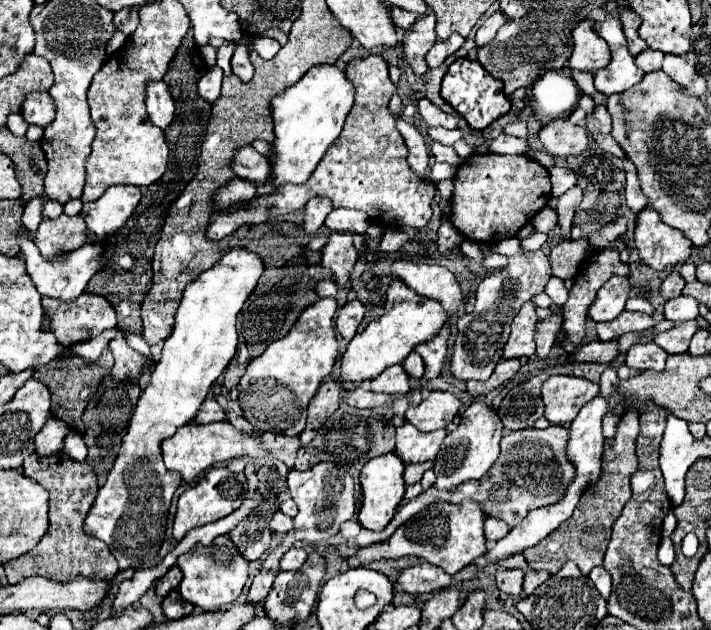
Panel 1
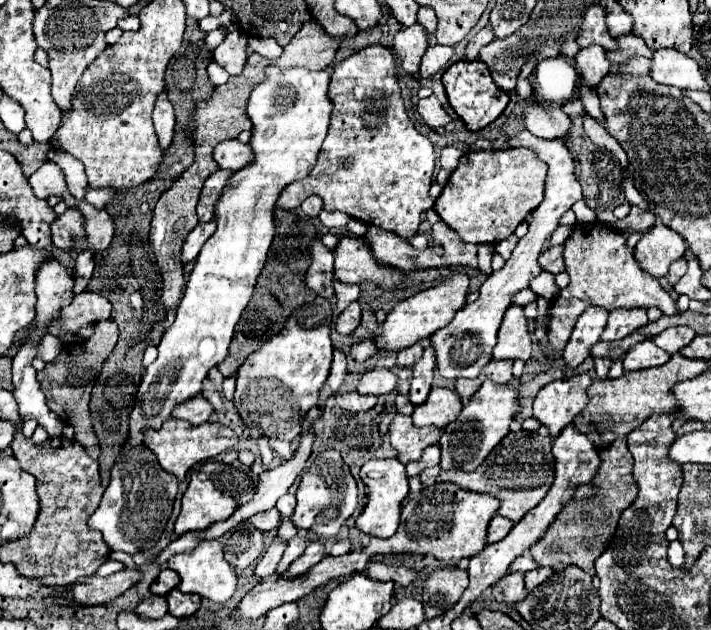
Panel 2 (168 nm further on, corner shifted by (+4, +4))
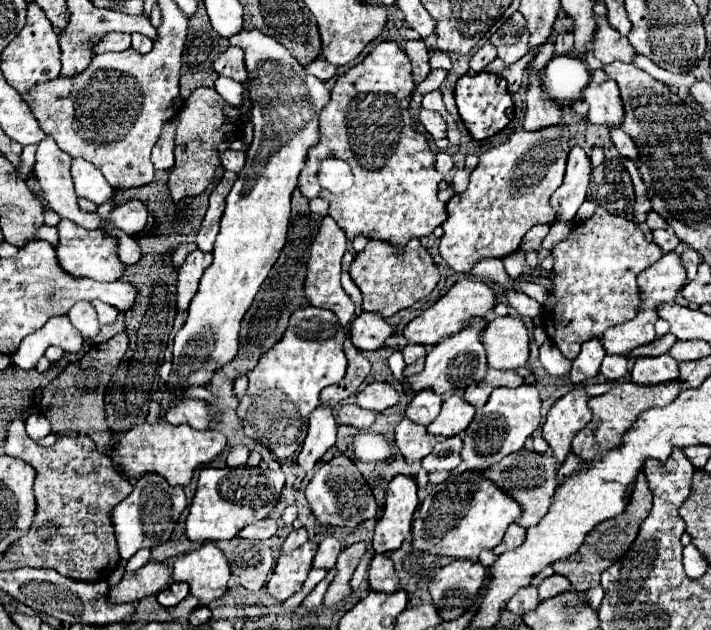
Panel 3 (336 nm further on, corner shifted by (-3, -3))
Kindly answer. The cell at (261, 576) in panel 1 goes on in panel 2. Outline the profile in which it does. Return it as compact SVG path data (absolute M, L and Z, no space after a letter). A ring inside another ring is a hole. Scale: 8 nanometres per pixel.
M274 538L274 542L270 544L270 548L266 550L266 554L262 556L262 560L258 562L258 566L256 566L256 576L258 578L264 578L264 576L272 576L274 574L274 570L276 570L276 566L278 566L278 562L280 562L280 558L282 558L282 552L284 552L284 548L286 548L286 540L282 540L282 538Z

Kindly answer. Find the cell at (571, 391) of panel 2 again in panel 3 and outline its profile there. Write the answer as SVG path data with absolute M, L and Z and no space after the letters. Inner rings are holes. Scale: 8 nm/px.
M577 387L557 399L547 413L543 423L543 437L559 463L571 451L571 441L577 431L581 431L591 421L591 409L587 401L589 395L585 387Z

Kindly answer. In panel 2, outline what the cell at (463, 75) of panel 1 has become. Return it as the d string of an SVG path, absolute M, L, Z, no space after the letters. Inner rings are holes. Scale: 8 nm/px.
M460 60L460 62L452 64L444 72L442 82L444 82L446 94L448 94L450 106L454 108L458 118L466 124L466 128L472 130L472 132L476 132L480 128L486 128L490 122L494 122L504 112L504 108L508 104L508 94L494 84L488 68L480 60L474 60L474 62Z

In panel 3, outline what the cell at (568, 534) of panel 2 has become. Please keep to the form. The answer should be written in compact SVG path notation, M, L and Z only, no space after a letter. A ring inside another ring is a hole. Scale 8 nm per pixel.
M639 473L635 487L633 487L633 493L631 493L631 503L627 505L627 511L623 511L623 515L617 515L615 519L607 519L607 523L599 523L599 527L595 527L595 531L591 531L591 535L587 535L587 539L583 541L583 547L579 547L579 551L575 555L571 555L571 559L561 559L559 563L553 565L555 573L567 577L577 591L587 591L587 589L599 587L601 573L607 567L611 567L615 561L619 561L627 553L627 549L631 547L631 543L639 531L641 521L651 511L651 499L653 499L653 495L647 487L645 475Z

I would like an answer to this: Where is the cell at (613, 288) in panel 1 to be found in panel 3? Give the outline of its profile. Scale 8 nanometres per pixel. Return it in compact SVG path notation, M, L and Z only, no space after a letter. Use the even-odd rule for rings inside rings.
M589 339L587 343L583 343L581 353L571 367L571 381L583 383L587 379L593 379L599 373L599 365L603 357L605 357L605 349L601 339Z

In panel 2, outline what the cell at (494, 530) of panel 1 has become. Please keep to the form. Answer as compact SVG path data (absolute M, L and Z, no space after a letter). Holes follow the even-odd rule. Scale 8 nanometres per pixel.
M496 514L496 516L492 518L490 526L488 526L488 544L494 544L494 542L506 538L508 532L512 530L512 526L514 526L512 520L508 520L508 518Z

